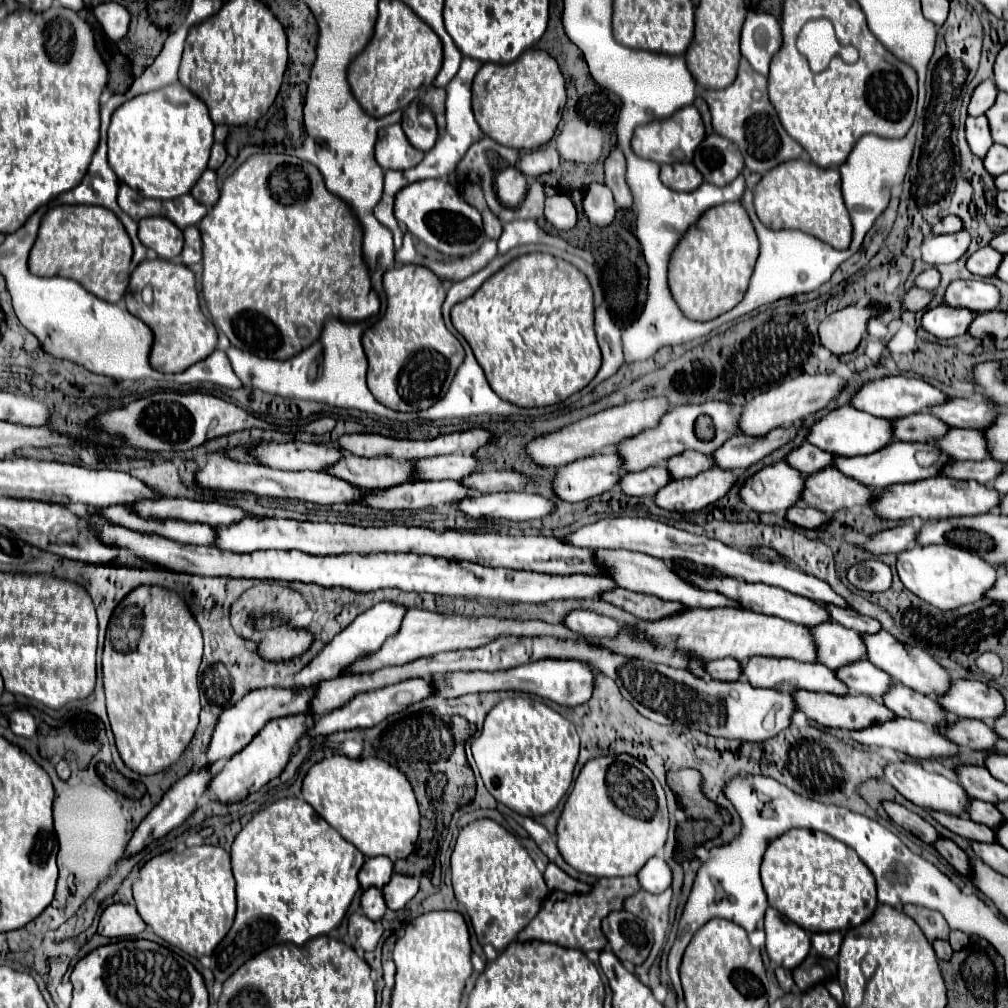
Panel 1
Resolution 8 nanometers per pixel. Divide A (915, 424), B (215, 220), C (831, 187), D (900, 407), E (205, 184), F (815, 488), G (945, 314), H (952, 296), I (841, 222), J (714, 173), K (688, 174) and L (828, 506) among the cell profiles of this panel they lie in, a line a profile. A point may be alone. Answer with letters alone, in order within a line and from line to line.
A
B
C I
D
E
F L
G
H
J
K

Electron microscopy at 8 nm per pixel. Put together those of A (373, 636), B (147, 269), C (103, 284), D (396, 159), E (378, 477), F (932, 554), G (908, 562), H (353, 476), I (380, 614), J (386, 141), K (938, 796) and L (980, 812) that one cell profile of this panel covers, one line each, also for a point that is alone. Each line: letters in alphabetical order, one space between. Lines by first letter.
A I
B
C
D J
E H
F G
K
L

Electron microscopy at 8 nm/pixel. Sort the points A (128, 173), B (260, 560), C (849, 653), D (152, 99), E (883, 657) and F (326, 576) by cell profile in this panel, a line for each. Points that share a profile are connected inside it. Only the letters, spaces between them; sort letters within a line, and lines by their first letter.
A D
B F
C
E

